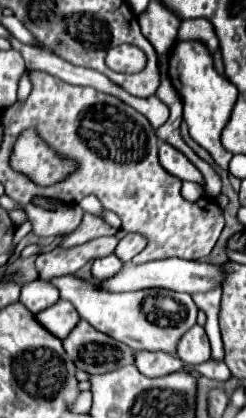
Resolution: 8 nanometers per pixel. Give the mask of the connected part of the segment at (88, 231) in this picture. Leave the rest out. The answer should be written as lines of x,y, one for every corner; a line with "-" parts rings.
85,214
83,220
81,220
81,226
71,234
63,236
59,246
63,248
73,248
73,246
79,246
79,244
85,244
89,240
95,240
95,238
101,238
101,236
113,236
117,230
111,228
107,222
103,220
95,220
91,214

